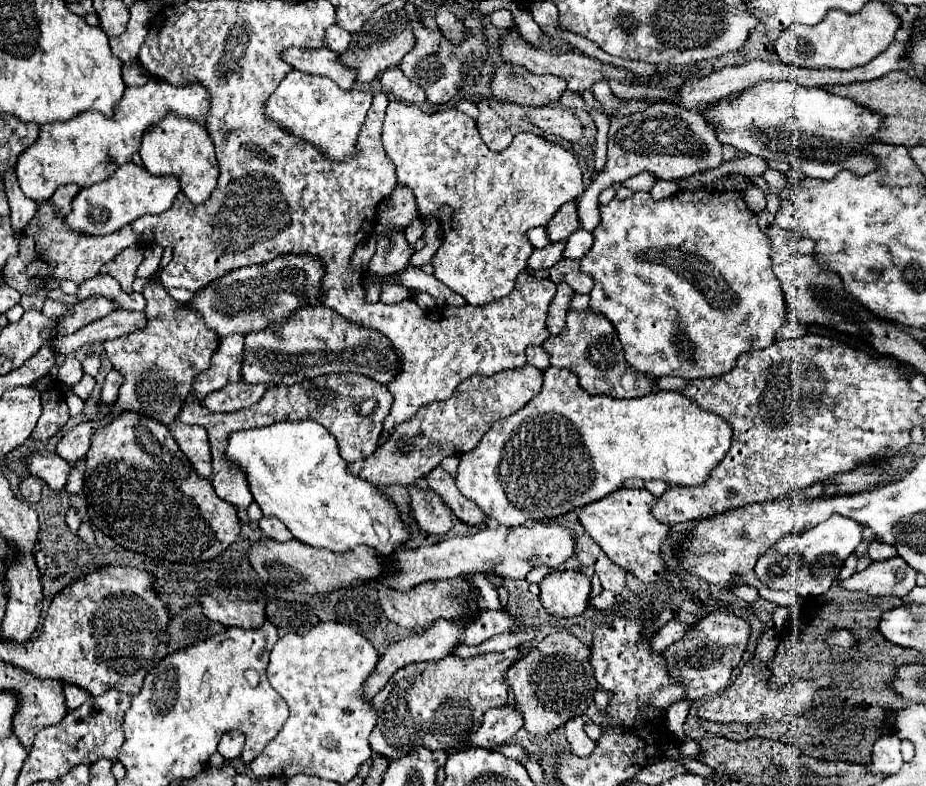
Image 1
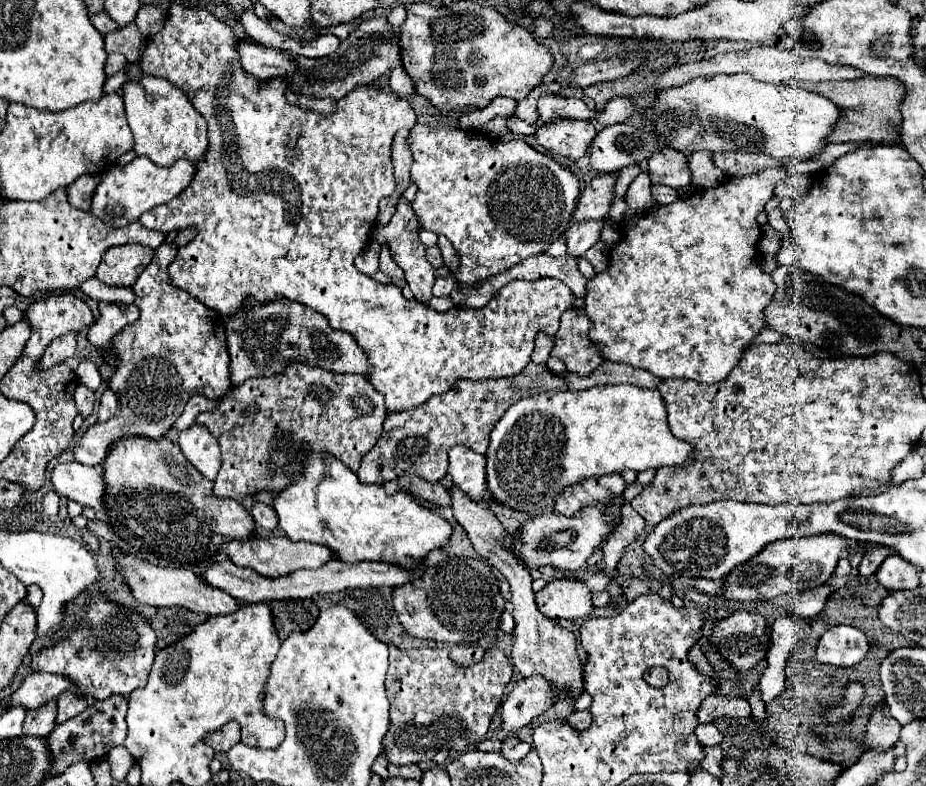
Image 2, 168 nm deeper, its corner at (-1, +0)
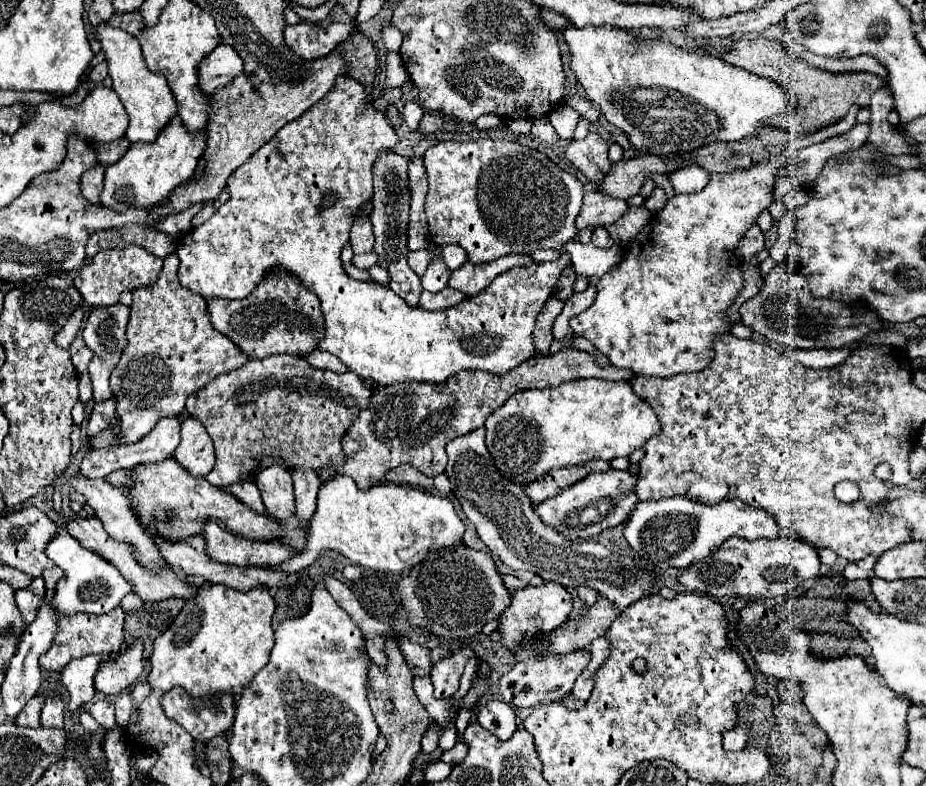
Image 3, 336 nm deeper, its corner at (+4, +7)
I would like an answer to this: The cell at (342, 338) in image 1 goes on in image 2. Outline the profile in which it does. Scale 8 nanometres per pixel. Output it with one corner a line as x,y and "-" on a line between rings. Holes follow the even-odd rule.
275,299
249,311
237,311
229,315
225,323
225,335
231,355
233,385
239,385
249,377
281,373
289,363
297,361
333,373
365,375
369,371
367,355
363,355
363,349
355,343
353,337
343,331
335,331
325,315
297,301

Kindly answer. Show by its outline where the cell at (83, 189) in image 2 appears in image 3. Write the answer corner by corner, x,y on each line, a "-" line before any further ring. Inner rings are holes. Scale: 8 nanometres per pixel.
96,166
96,168
90,168
82,174
80,178
80,190
82,190
82,196
94,204
100,204
98,196
102,192
102,180
104,180
104,166

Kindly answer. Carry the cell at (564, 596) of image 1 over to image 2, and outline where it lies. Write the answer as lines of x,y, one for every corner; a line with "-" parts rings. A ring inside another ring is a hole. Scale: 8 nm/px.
557,579
535,593
537,609
553,621
577,621
591,613
591,591
583,581

